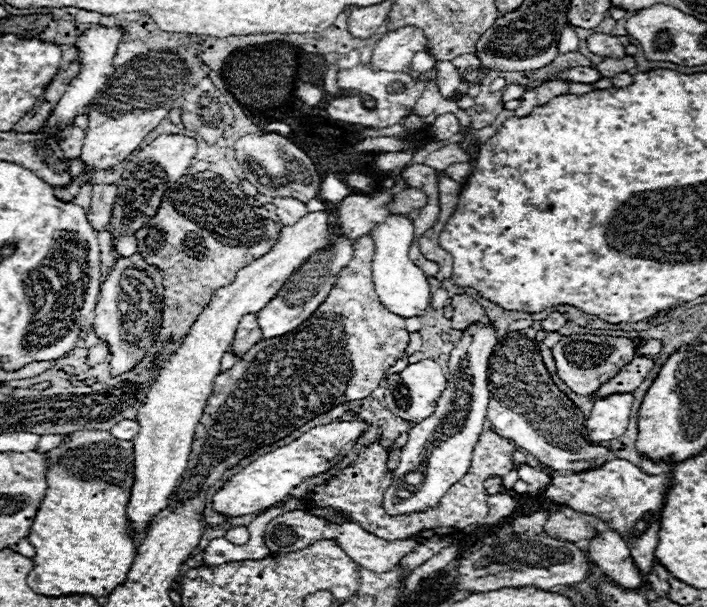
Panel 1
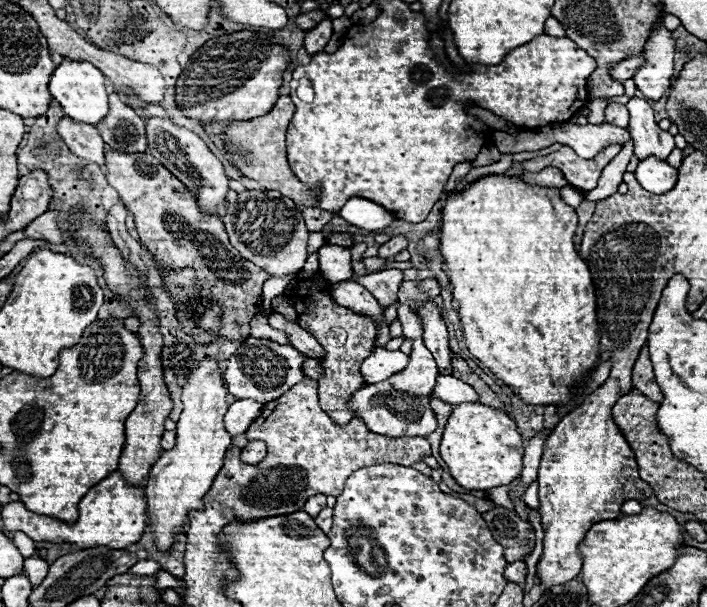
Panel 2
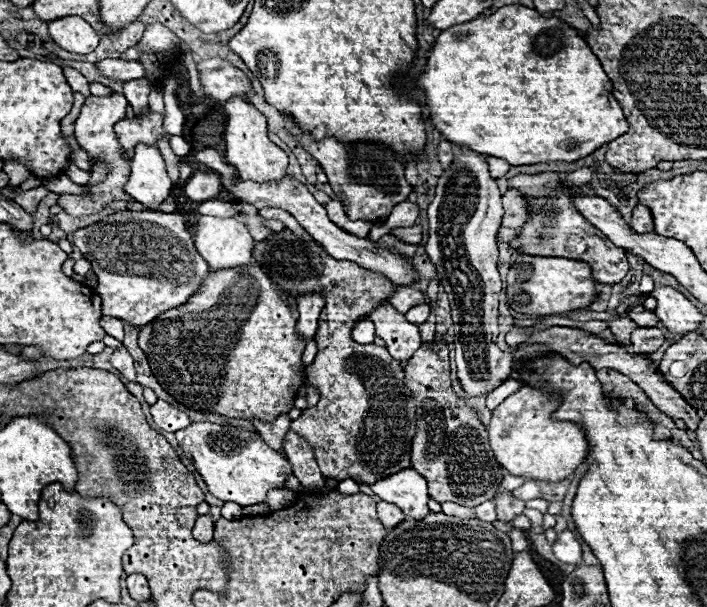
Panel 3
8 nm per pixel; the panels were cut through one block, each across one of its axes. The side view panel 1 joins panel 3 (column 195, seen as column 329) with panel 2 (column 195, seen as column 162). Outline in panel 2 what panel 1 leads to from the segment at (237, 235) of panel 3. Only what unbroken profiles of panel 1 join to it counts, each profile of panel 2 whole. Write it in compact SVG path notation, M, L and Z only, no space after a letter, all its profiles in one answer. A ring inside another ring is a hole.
M206 356L184 384L184 410L176 424L176 446L172 450L164 450L148 474L148 520L154 530L154 542L164 554L172 546L176 530L188 522L188 512L204 508L202 496L208 492L214 476L222 468L222 460L232 438L224 432L224 412L228 410L228 400L230 392L222 378L220 364L216 358Z

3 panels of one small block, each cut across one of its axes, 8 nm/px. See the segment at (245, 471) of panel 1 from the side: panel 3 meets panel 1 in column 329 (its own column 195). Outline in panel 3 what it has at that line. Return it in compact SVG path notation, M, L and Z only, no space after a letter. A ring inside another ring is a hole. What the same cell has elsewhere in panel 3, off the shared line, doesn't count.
M200 422L176 432L176 440L184 456L204 478L210 494L224 502L236 502L240 506L262 504L268 490L284 488L286 474L292 472L284 454L266 446L260 434L248 432L244 428Z

